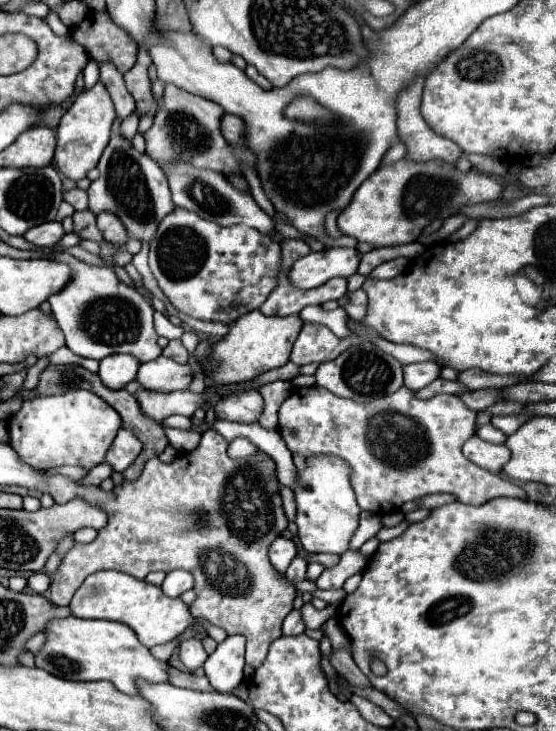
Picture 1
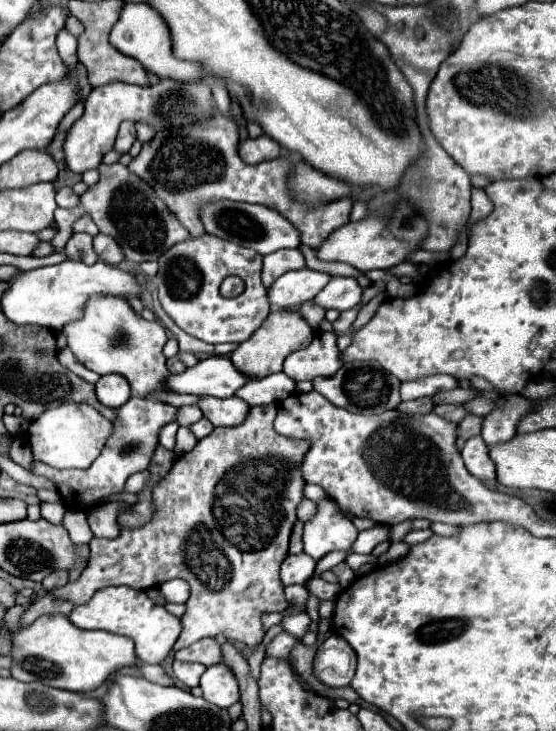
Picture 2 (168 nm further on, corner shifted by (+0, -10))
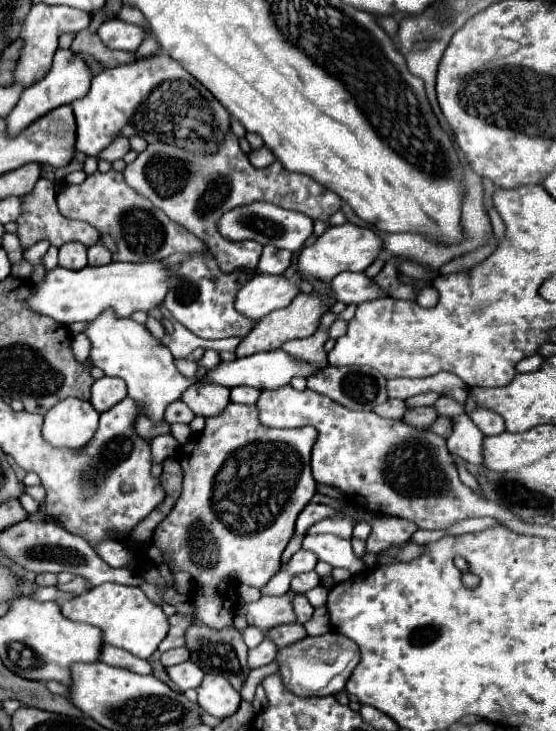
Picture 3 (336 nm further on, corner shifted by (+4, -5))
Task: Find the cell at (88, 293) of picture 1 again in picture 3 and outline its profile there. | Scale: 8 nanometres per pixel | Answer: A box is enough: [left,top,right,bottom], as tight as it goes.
[85,310,193,422]

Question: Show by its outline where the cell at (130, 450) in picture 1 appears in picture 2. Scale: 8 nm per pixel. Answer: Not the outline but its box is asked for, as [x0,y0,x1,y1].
[33,397,179,511]

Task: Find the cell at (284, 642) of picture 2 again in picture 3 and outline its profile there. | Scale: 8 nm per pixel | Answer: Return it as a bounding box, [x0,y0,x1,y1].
[247,638,277,670]

